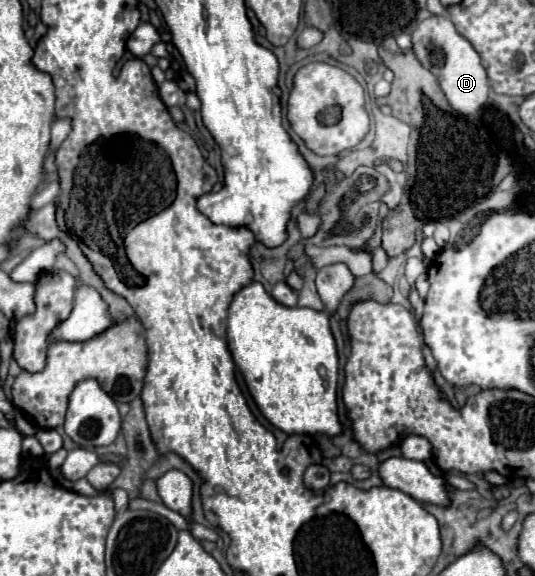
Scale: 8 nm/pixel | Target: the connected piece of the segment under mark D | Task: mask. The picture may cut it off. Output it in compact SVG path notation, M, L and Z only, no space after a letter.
M430 16L418 24L418 28L412 32L412 52L420 60L424 68L430 68L430 72L438 78L440 88L444 90L450 106L458 114L474 114L482 106L490 104L490 94L494 92L488 72L484 70L480 62L480 54L472 48L472 44L456 30L452 20L446 16Z

